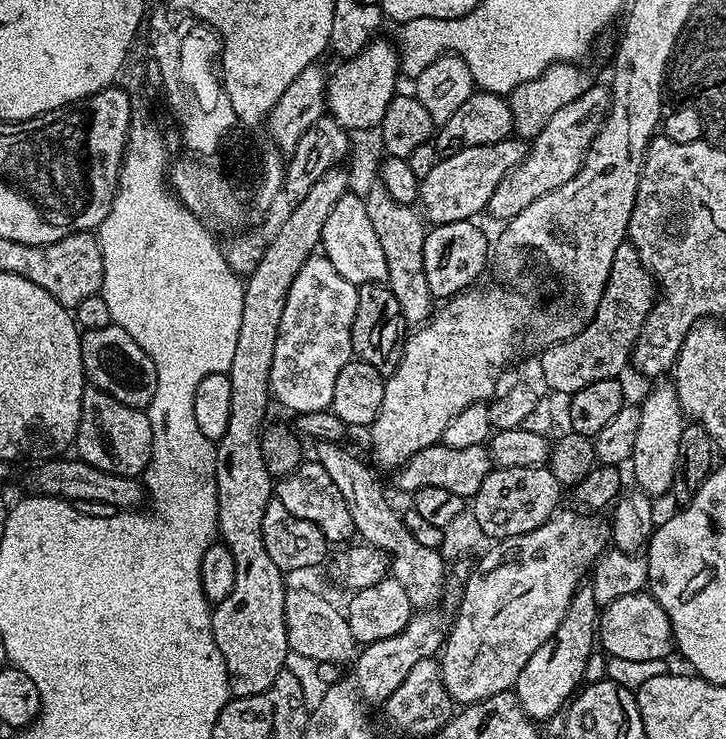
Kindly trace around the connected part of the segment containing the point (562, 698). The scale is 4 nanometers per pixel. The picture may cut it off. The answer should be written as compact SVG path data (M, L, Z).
M581 586L570 602L566 618L554 630L554 634L541 648L534 650L530 662L522 666L522 674L516 679L516 701L532 720L543 722L556 711L563 709L573 699L574 693L584 680L586 662L593 659L592 640L594 644L594 625L598 620L598 605L591 586Z

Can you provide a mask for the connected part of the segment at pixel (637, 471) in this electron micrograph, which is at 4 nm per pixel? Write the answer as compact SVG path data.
M671 383L660 384L639 405L640 421L638 422L638 438L634 440L634 450L630 467L636 479L635 487L649 498L668 496L672 491L672 483L676 477L678 466L678 442L682 442L682 430L686 417L680 410L678 394Z

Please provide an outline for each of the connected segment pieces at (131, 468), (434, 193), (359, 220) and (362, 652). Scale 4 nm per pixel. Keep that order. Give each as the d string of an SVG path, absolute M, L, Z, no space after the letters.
M85 387L74 452L98 470L106 470L115 476L139 477L152 460L152 427L147 411L126 406L97 388Z
M509 138L502 142L494 142L490 146L470 146L452 156L440 158L430 174L420 181L418 204L422 209L423 219L429 225L435 226L446 222L462 222L479 217L479 212L483 213L488 207L490 194L494 194L494 190L498 190L498 182L502 182L504 175L523 158L525 151L526 144L523 139Z
M349 190L334 202L330 214L326 214L326 224L322 226L320 235L322 255L328 259L330 266L346 278L346 282L357 286L362 284L378 284L387 281L386 257L382 255L382 245L378 242L378 234L374 234L374 225L370 223L370 214L366 214L366 202L363 195Z
M420 610L412 620L394 638L382 638L382 642L365 644L359 649L358 655L351 665L356 675L356 684L360 692L372 704L383 705L402 686L402 678L410 674L410 669L418 662L435 657L441 651L446 639L446 630L439 622L439 614L430 610Z

